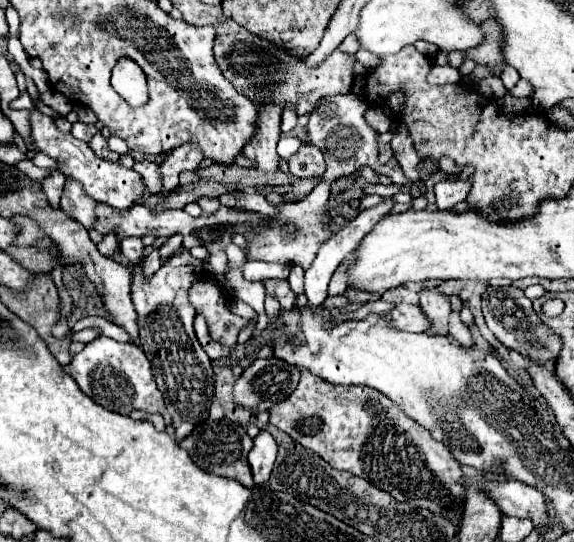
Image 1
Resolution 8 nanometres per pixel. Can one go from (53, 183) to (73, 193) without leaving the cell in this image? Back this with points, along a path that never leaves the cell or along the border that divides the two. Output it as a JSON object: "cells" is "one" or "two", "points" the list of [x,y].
{"cells":"two","points":[[60,208],[60,198],[62,195],[62,190],[64,189],[66,183],[66,178]]}

